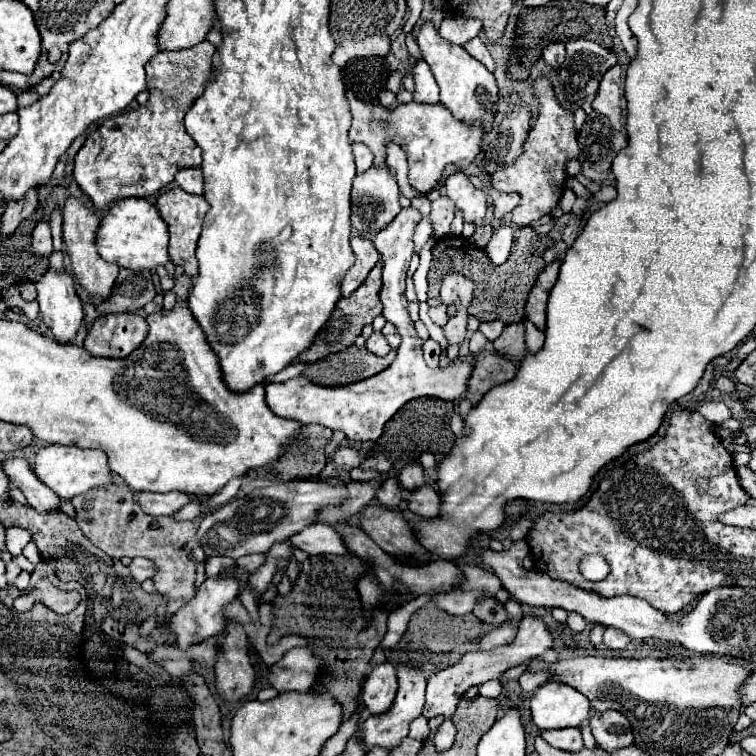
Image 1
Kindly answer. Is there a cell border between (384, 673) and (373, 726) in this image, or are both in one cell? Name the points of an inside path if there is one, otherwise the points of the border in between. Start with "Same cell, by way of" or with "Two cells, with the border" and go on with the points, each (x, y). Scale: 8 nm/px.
Two cells, with the border (370, 715), (378, 716), (379, 714), (384, 714), (395, 702), (398, 692), (398, 674), (393, 662)

